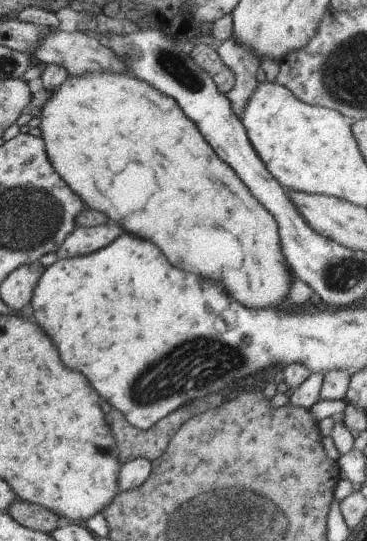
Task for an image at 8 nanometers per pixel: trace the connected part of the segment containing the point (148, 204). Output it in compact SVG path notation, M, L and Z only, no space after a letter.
M96 73L96 75L74 77L74 79L66 78L66 81L50 92L50 97L40 103L40 106L42 107L39 116L41 123L38 128L42 131L41 138L50 165L53 165L55 172L80 197L84 207L96 209L96 211L104 213L110 221L118 223L124 231L152 241L164 253L164 257L170 261L170 265L184 269L184 271L190 271L190 273L196 273L196 275L202 275L204 279L214 279L214 281L222 283L226 293L230 293L230 297L234 301L238 301L240 305L244 305L248 309L268 309L268 307L272 309L272 307L286 301L288 291L290 291L290 273L288 273L288 267L284 265L284 259L282 259L274 217L270 217L270 213L252 195L248 195L246 185L236 177L236 173L222 159L216 157L216 153L210 149L210 145L206 145L206 141L202 139L200 131L194 127L194 123L190 119L184 117L184 113L178 109L178 105L174 103L173 99L158 93L157 89L145 81L138 81L134 77Z

